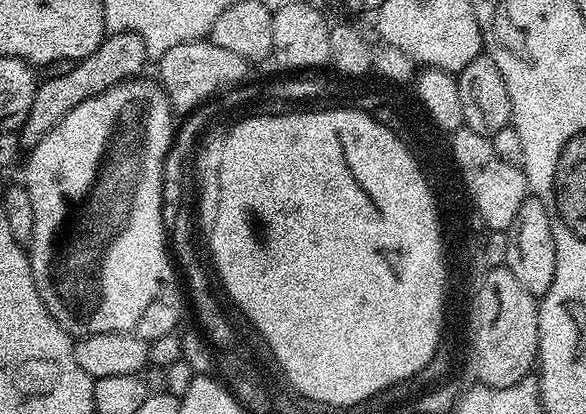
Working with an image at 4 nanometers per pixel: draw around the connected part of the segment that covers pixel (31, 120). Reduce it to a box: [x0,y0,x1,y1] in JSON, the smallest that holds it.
[19,33,150,150]

